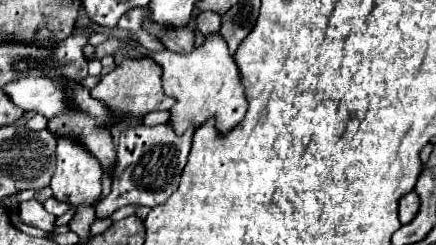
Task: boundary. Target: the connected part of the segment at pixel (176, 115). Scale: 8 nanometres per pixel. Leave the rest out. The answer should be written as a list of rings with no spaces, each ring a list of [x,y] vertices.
[[[218,33],[206,37],[204,43],[188,55],[172,53],[168,49],[160,52],[150,51],[134,41],[130,41],[129,45],[138,49],[143,56],[150,57],[158,61],[158,65],[162,65],[164,93],[176,99],[174,107],[170,109],[168,123],[178,135],[184,135],[190,127],[198,129],[208,119],[214,119],[216,129],[224,135],[244,119],[246,97],[244,87],[240,85],[240,73],[236,69],[234,57],[228,53],[228,47],[224,45],[224,39]]]

